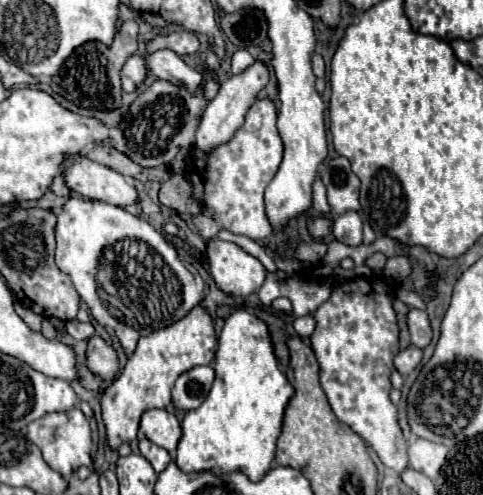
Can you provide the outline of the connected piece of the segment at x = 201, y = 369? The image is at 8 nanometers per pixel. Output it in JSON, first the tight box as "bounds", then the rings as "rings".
{"bounds":[172,366,216,410],"rings":[[[196,366],[196,368],[184,372],[172,388],[174,406],[180,410],[198,408],[206,400],[208,392],[212,388],[214,376],[216,374],[214,374],[212,366]]]}

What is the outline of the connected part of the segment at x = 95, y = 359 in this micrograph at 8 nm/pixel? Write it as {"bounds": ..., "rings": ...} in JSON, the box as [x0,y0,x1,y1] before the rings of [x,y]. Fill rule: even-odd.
{"bounds":[88,336,120,384],"rings":[[[92,336],[88,340],[88,368],[106,384],[110,384],[120,372],[118,352],[100,336]]]}

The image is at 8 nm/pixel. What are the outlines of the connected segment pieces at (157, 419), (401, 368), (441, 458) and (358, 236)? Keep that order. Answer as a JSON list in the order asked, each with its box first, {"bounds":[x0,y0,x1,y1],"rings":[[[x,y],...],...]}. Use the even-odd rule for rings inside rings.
[{"bounds":[140,408,182,452],"rings":[[[154,408],[154,410],[146,410],[142,414],[140,420],[140,432],[154,444],[158,444],[160,448],[166,448],[168,452],[176,450],[182,430],[180,430],[180,422],[174,414]]]},{"bounds":[394,346,422,376],"rings":[[[408,346],[406,350],[398,352],[394,358],[394,366],[402,376],[408,376],[422,360],[422,350],[416,346]]]},{"bounds":[408,438,448,478],"rings":[[[414,438],[408,446],[408,460],[410,466],[424,472],[430,478],[436,478],[440,468],[446,462],[448,448],[444,444],[434,444],[432,440]]]},{"bounds":[332,212,362,246],"rings":[[[346,212],[342,216],[336,216],[332,234],[338,242],[344,242],[346,246],[360,246],[362,244],[362,220],[358,212]]]}]

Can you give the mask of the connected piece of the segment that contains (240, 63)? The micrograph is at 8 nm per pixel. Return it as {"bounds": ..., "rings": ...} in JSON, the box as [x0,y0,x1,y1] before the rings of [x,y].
{"bounds":[232,50,254,74],"rings":[[[238,50],[238,52],[232,56],[232,74],[244,72],[252,62],[254,62],[254,58],[252,58],[246,50]]]}

